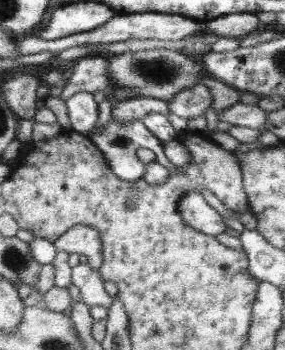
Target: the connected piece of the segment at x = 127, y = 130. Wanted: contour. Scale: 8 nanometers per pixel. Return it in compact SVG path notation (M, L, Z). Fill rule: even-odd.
M112 117L110 122L104 126L104 130L95 132L93 129L87 137L89 137L94 142L94 145L103 153L104 159L114 172L114 175L122 180L126 180L126 182L134 182L144 176L145 164L136 156L136 149L139 147L151 149L158 155L158 159L162 159L164 142L150 133L150 130L143 124L142 119L121 123L121 121L115 121Z

